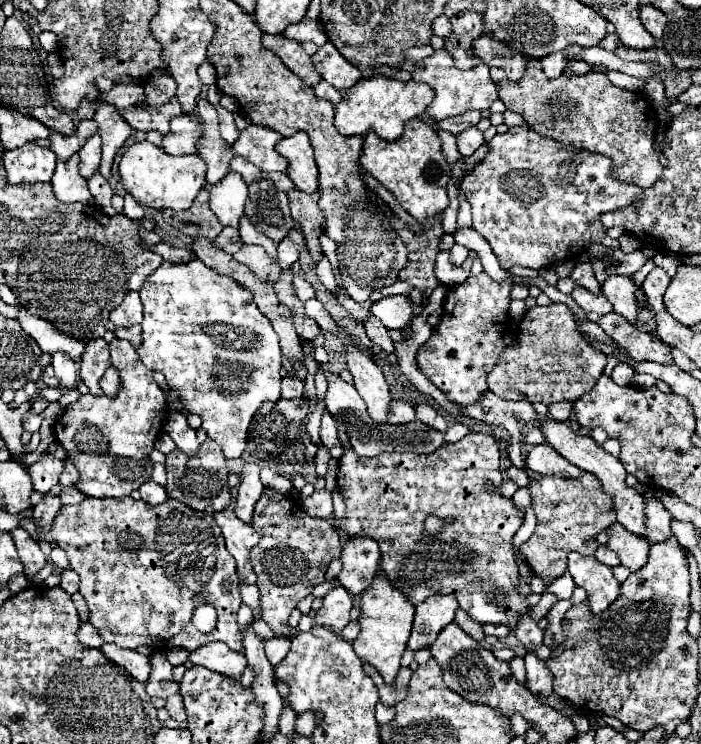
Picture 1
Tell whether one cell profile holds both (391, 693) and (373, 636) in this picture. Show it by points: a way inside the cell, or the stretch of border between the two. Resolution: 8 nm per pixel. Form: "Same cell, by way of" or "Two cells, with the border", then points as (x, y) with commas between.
Two cells, with the border (363, 662), (375, 667), (387, 684), (393, 683), (400, 668)

